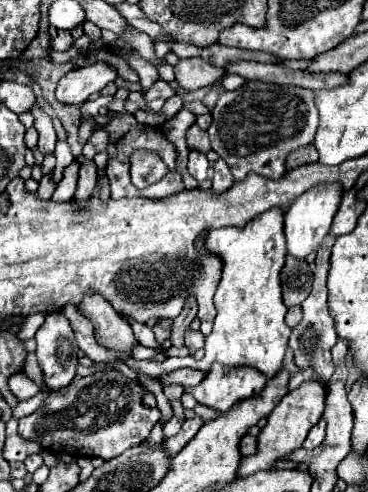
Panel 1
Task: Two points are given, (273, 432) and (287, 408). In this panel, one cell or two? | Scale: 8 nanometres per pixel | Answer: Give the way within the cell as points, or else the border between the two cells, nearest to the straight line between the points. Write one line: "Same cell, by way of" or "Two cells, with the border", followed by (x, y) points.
Same cell, by way of (279, 419)

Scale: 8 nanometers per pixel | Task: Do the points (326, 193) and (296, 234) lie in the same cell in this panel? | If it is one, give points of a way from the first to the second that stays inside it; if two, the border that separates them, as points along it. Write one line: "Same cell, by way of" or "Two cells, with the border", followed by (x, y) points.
Same cell, by way of (298, 231)

